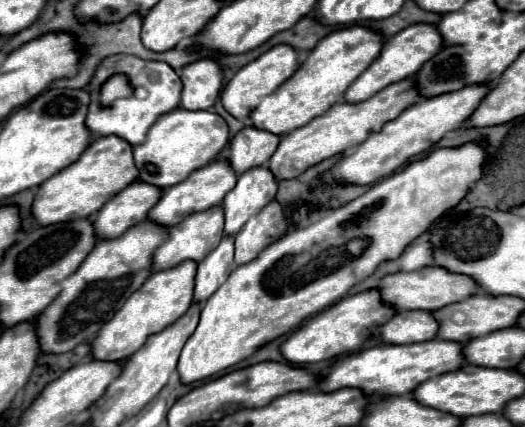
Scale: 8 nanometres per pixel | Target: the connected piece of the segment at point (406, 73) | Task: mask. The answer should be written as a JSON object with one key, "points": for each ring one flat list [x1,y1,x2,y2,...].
{"points":[[417,23,417,25,411,25,403,31,399,31,395,37,391,37,389,41,383,43,379,57,349,85,349,89,345,91,345,101,347,103,365,101,367,97,375,95,379,89,385,89,391,83,413,77,419,71,419,65,423,65,423,61,429,61,435,53,439,53,441,47,443,47,443,41,441,41,435,25]]}

